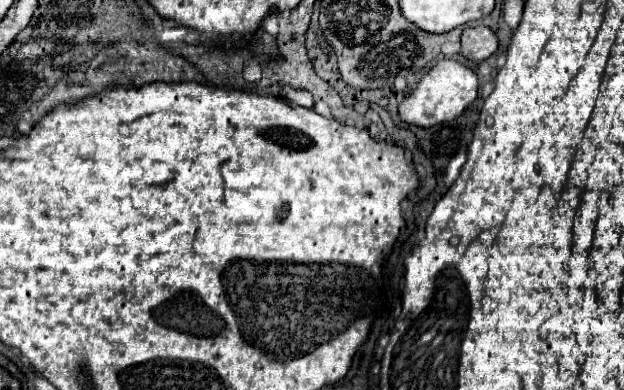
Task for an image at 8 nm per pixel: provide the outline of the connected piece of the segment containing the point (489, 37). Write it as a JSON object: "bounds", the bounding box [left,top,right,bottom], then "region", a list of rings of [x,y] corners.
{"bounds":[462,26,498,64],"region":[[[486,26],[466,28],[462,32],[462,54],[470,62],[478,64],[498,52],[498,36]]]}

